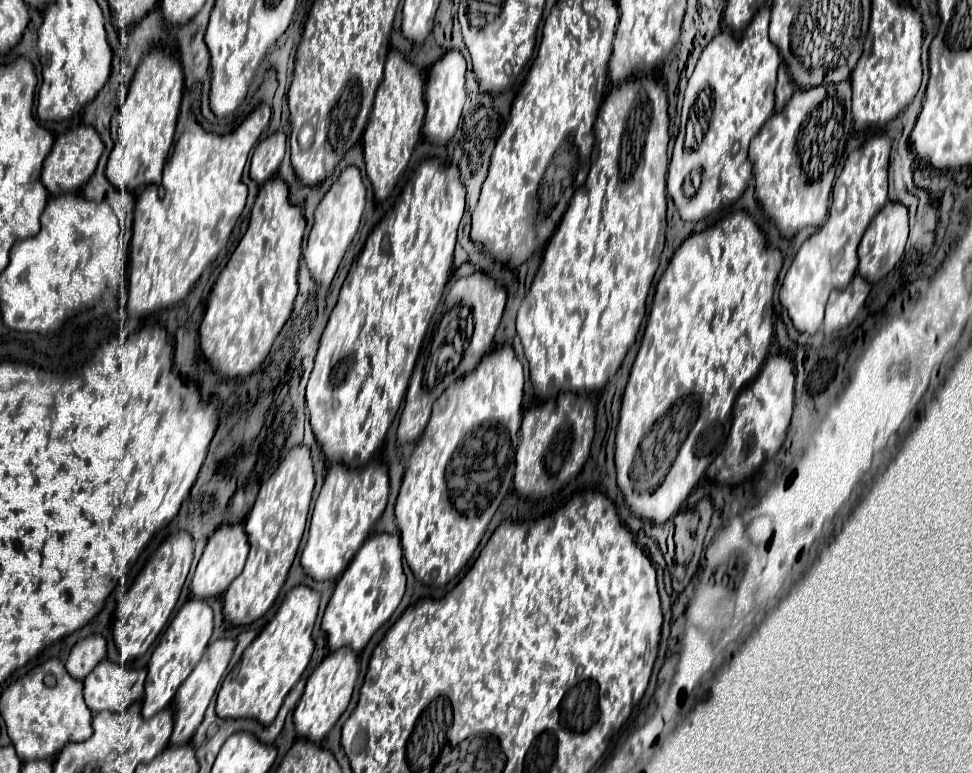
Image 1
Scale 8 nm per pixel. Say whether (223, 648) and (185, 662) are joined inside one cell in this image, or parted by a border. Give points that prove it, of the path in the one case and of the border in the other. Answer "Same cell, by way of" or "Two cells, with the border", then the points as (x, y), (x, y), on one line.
Two cells, with the border (172, 706), (172, 701), (174, 701), (179, 686), (181, 686), (187, 679), (187, 676), (191, 674), (193, 668), (199, 663), (210, 641)

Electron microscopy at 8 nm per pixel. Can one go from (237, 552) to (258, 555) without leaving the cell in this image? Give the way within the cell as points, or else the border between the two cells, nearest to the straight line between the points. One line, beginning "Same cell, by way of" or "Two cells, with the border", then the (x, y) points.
Two cells, with the border (221, 598), (227, 591), (227, 588), (230, 587), (231, 582), (241, 574), (247, 561), (250, 544), (245, 532), (244, 523)

